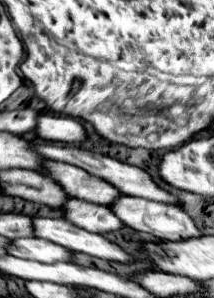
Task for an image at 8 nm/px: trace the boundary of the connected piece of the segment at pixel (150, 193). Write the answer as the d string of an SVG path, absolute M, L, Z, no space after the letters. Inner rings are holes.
M35 143L33 145L35 153L39 153L41 157L45 159L53 159L53 161L63 161L63 163L69 163L69 165L75 165L75 167L81 167L85 169L87 173L95 175L95 177L101 177L103 181L107 181L109 185L115 185L115 189L119 189L123 195L135 195L135 197L143 197L143 199L153 199L153 201L167 201L167 203L177 203L177 199L173 195L169 195L167 191L163 191L161 187L157 187L153 183L153 179L139 167L133 167L133 165L127 165L127 163L121 163L117 159L111 159L107 155L101 155L101 153L95 153L95 151L87 151L83 147L77 147L77 145L51 145L51 143Z

